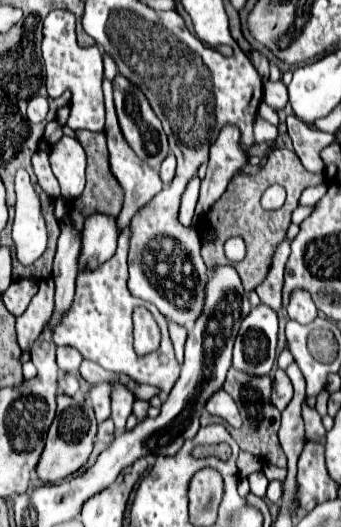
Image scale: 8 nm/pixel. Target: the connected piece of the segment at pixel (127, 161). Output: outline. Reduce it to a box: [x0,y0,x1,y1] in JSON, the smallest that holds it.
[104,78,162,230]

